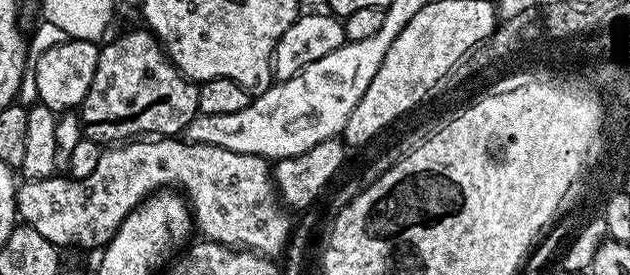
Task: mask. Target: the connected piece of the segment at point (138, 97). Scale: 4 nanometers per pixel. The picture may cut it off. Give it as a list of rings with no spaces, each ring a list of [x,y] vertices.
[[[140,28],[133,29],[114,41],[106,40],[100,46],[91,87],[79,106],[81,128],[86,141],[98,141],[102,147],[109,147],[114,143],[141,139],[146,135],[176,138],[199,114],[198,82],[190,81],[188,77],[183,76],[173,66],[173,60],[156,35],[149,32],[148,28]]]

